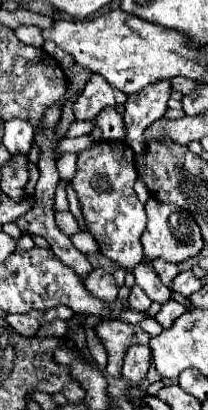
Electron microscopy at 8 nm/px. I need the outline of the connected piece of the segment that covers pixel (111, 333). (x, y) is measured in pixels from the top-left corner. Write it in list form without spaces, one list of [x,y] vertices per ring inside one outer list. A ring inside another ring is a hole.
[[[103,319],[103,323],[99,323],[99,327],[95,327],[95,333],[109,355],[107,371],[113,377],[121,377],[123,357],[131,345],[149,343],[149,335],[139,325],[129,325],[129,323],[117,321],[117,319]]]

